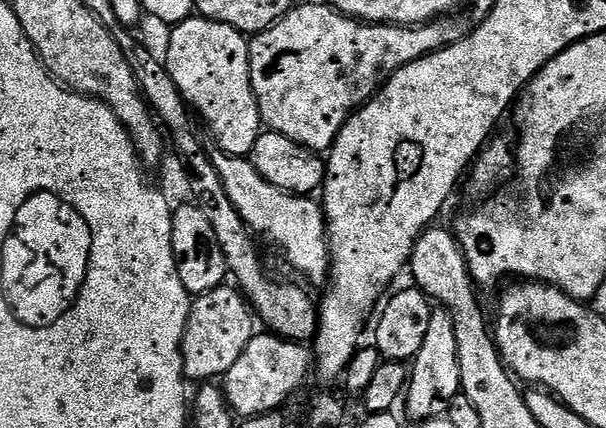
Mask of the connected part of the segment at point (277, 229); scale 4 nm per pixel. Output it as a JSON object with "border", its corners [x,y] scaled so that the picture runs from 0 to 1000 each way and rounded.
{"border":[[[358,355],[350,362],[350,374],[368,421],[375,458],[381,458],[381,477],[388,477],[394,505],[413,540],[424,551],[432,547],[441,563],[452,565],[493,638],[505,640],[517,659],[535,661],[546,638],[546,614],[531,474],[510,458],[477,453],[454,439],[434,421],[434,411],[427,411],[409,367],[389,369],[386,360]]]}

